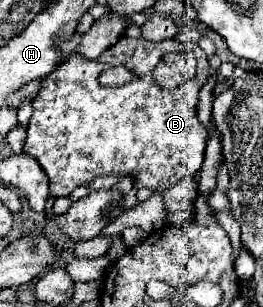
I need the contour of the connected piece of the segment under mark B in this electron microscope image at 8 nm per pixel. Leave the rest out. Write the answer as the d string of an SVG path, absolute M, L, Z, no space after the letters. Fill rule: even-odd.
M123 36L117 44L111 46L99 60L87 60L83 54L71 54L63 60L51 74L47 74L41 82L39 96L33 100L33 116L27 126L27 140L23 146L25 154L31 154L51 182L51 196L69 196L77 186L89 184L101 174L125 174L131 176L139 188L153 188L153 190L167 190L183 178L195 178L205 156L207 146L207 132L205 126L197 118L197 102L199 90L209 76L209 64L205 52L199 48L195 50L197 60L197 74L187 80L183 86L175 90L165 90L153 84L153 70L155 66L171 52L187 50L183 42L171 38L161 42L151 42L145 38L129 38ZM127 64L133 68L139 78L119 86L119 88L103 88L97 82L97 76L103 68Z

